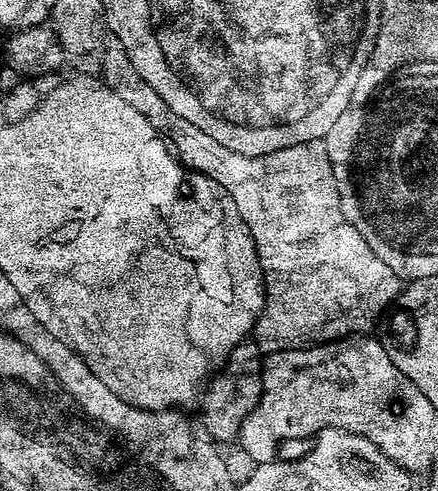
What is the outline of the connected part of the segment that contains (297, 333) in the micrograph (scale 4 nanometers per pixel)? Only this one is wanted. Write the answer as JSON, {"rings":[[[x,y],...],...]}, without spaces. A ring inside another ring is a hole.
{"rings":[[[109,37],[102,76],[109,80],[109,88],[121,100],[137,108],[159,130],[188,170],[217,180],[233,196],[233,204],[237,204],[237,212],[241,212],[241,220],[245,220],[253,236],[259,267],[263,269],[263,311],[253,331],[253,340],[263,355],[302,350],[304,346],[374,331],[371,329],[383,309],[398,299],[401,280],[369,248],[358,226],[343,211],[343,198],[339,195],[341,182],[329,160],[326,141],[293,144],[291,150],[281,148],[265,156],[241,156],[241,152],[217,144],[209,132],[201,132],[185,116],[177,116],[145,84],[141,72],[133,68],[129,52],[125,52],[121,40],[116,38]],[[291,157],[299,162],[291,162]]]}

